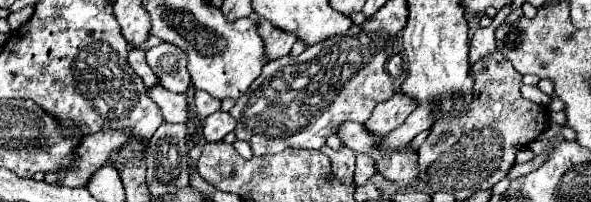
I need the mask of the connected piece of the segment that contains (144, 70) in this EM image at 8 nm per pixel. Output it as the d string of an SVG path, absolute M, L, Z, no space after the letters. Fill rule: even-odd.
M130 46L130 50L128 50L128 62L130 62L130 66L132 66L132 70L144 80L144 84L146 84L146 88L150 88L150 86L154 86L156 82L158 82L158 78L156 78L156 74L150 70L150 66L146 64L146 56L144 56L144 50L140 50L140 48L134 48L134 46Z

